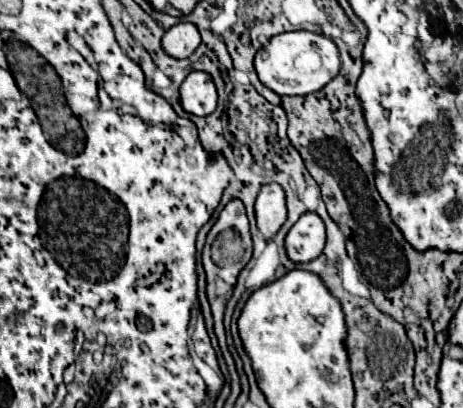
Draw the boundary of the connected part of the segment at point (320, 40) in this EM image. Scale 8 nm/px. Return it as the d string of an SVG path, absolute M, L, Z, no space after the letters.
M307 30L277 34L255 54L255 70L259 80L279 96L305 96L317 92L339 74L339 68L341 60L335 42L325 34Z

